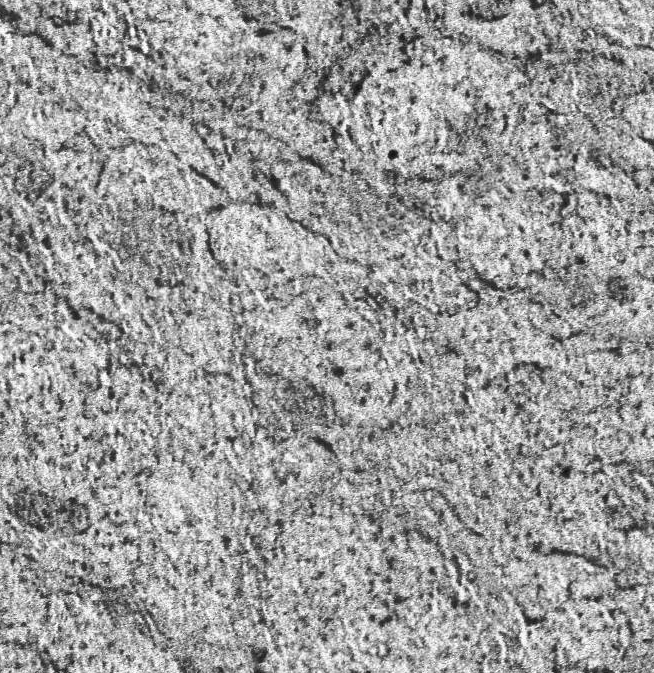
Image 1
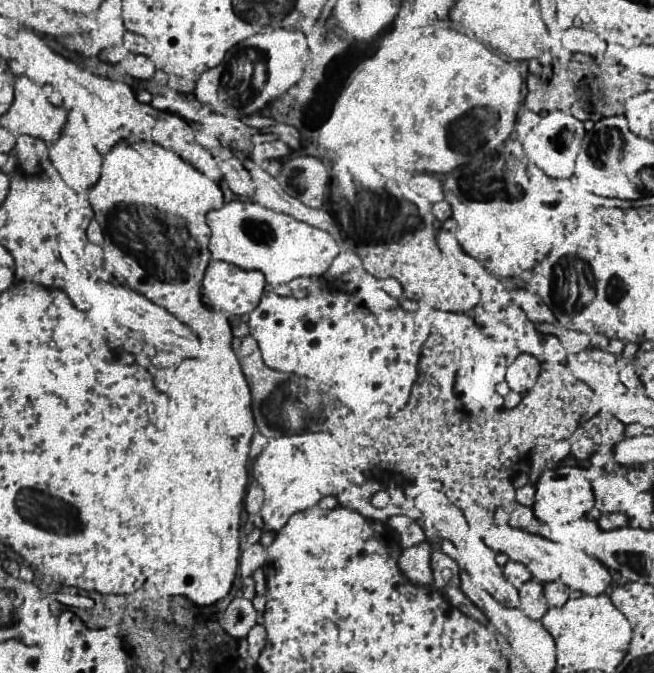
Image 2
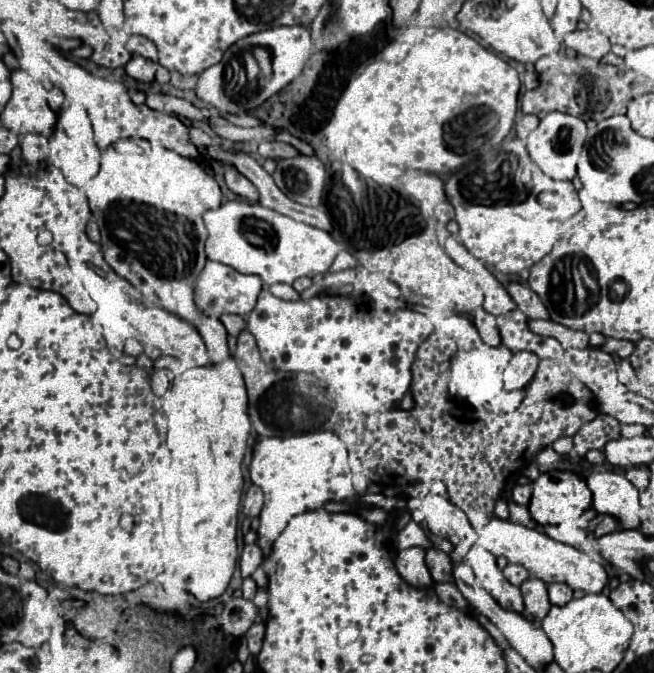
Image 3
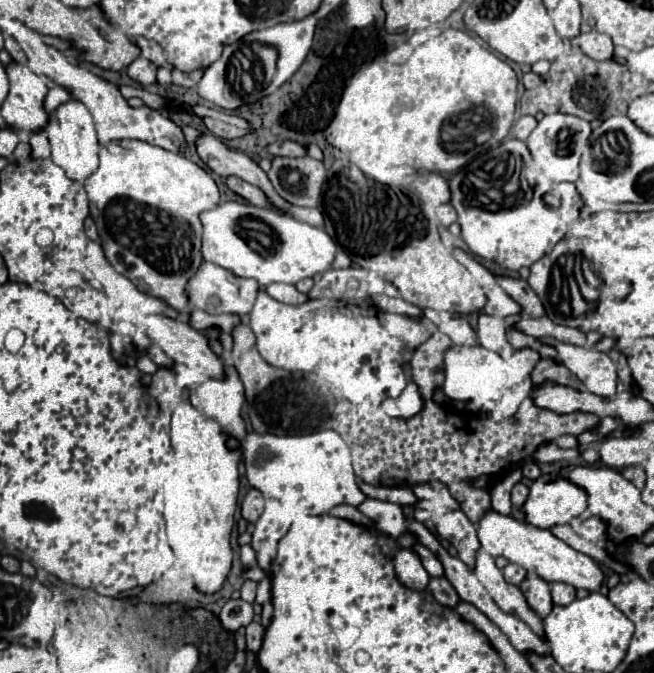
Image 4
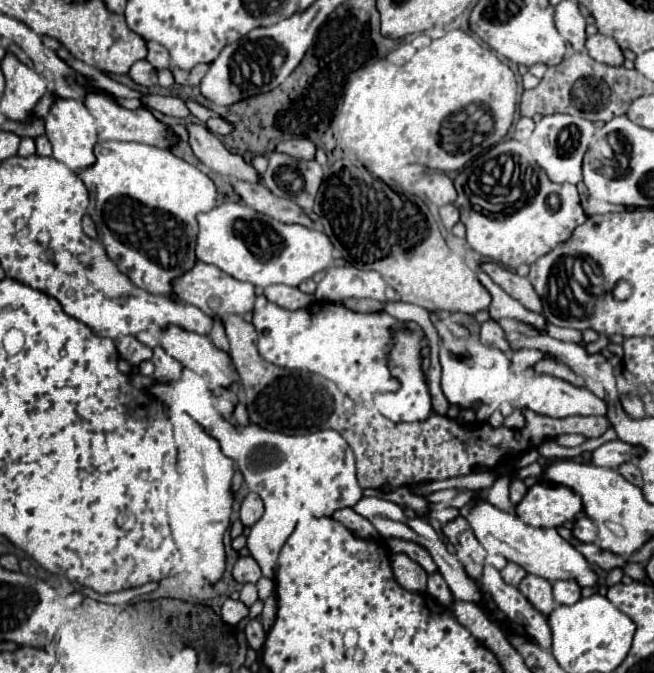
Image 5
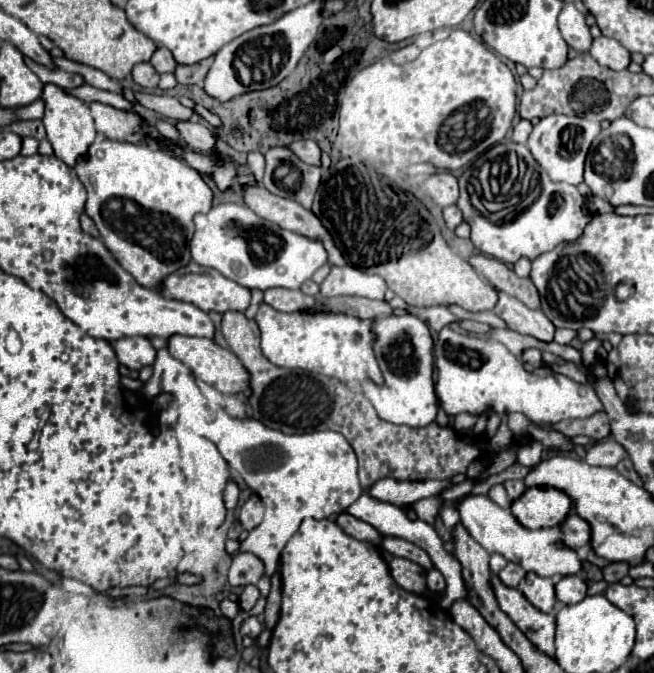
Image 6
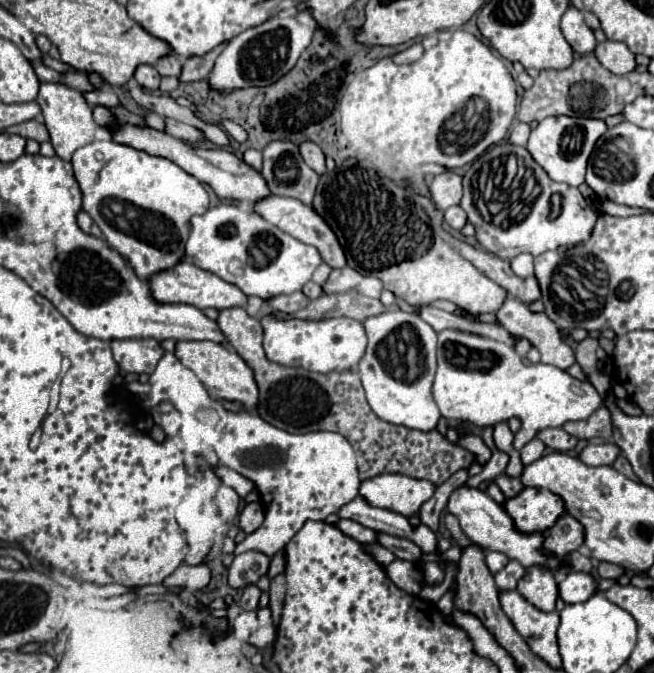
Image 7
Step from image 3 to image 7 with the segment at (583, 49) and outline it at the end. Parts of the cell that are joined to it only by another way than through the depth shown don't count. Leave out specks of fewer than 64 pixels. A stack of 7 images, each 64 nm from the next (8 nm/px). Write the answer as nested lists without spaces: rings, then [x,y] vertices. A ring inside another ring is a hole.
[[[612,40],[600,42],[594,54],[600,60],[600,64],[608,68],[612,74],[624,76],[636,70],[636,54],[630,52],[630,48],[622,42],[612,42]]]

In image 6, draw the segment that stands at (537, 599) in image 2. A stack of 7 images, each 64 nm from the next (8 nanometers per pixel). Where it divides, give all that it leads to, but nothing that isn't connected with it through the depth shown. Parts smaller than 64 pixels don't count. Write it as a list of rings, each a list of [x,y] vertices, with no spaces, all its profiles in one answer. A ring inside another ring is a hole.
[[[526,572],[524,580],[520,580],[518,590],[542,612],[552,612],[556,604],[556,590],[550,578],[542,578],[536,572]]]

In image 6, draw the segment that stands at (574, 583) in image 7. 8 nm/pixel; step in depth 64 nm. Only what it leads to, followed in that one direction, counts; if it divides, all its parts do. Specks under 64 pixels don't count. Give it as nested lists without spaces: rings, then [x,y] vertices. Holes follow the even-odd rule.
[[[584,574],[564,576],[556,584],[556,598],[562,604],[578,604],[580,600],[586,598],[586,592],[588,592],[588,580]]]

